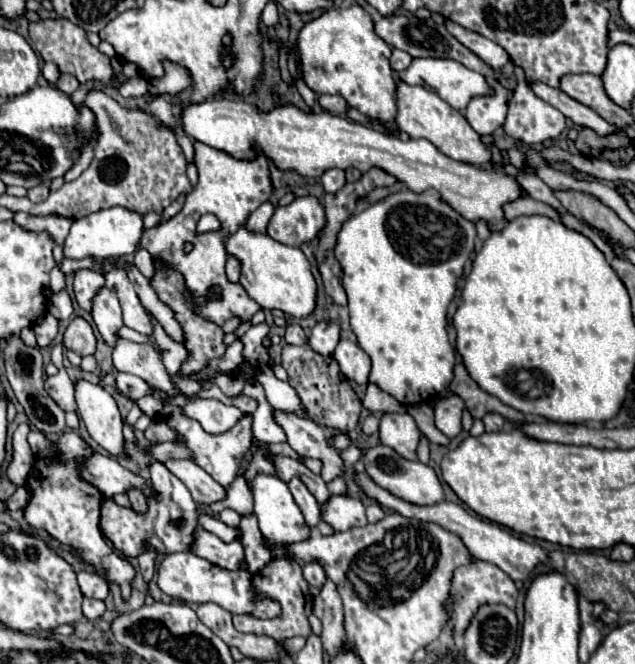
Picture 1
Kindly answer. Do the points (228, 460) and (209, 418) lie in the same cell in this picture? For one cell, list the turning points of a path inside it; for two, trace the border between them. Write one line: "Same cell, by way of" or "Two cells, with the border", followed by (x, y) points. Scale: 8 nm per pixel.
Two cells, with the border (181, 408), (181, 413), (185, 417), (196, 420), (196, 422), (200, 423), (204, 432), (213, 435), (228, 433), (228, 430), (234, 428), (245, 415)

